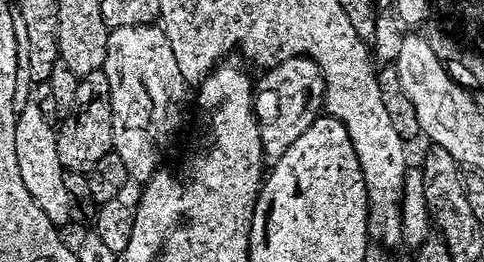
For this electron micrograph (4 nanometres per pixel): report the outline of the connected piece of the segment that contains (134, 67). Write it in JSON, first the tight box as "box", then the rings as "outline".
{"box":[103,23,184,183],"outline":[[[156,23],[111,30],[103,71],[110,81],[112,148],[126,163],[129,178],[143,183],[161,168],[160,160],[184,121],[184,76],[178,71],[170,39],[166,39],[164,30]]]}

